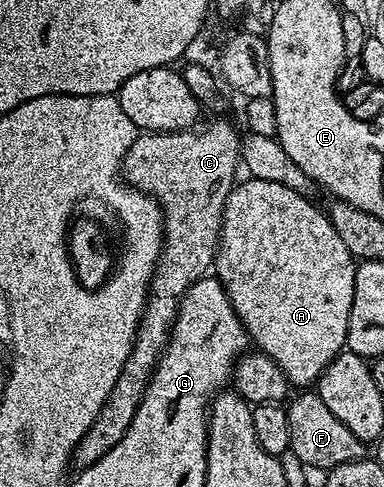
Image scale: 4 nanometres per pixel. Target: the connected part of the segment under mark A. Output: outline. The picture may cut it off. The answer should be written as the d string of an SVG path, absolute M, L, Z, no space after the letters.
M244 180L236 184L225 203L213 273L229 295L229 303L233 303L233 311L241 319L254 348L273 359L292 386L311 387L333 358L344 352L357 261L349 247L341 243L341 235L337 235L330 216L310 205L306 196L279 183Z

